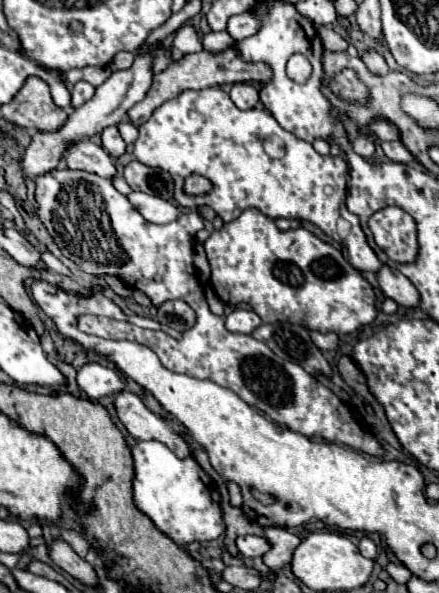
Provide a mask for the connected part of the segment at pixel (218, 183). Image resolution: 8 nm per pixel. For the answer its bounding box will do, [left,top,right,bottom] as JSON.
[134,87,380,271]

